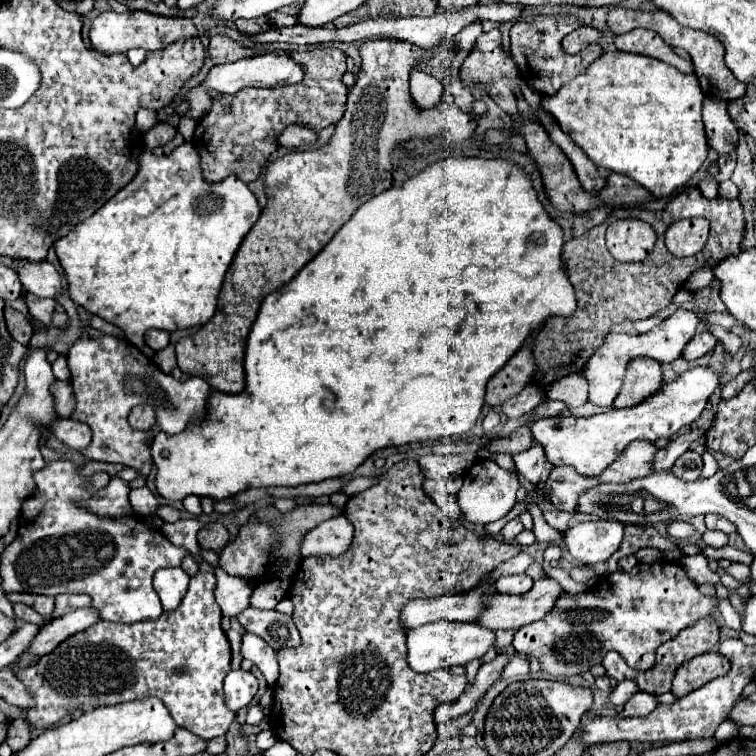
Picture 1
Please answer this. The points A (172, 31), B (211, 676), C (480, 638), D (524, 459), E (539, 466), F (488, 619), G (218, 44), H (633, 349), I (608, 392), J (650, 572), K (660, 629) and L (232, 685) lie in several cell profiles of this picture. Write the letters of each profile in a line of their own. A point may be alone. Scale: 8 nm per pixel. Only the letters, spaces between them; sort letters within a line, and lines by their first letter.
A
B
C
D E
F
G
H I
J K
L

